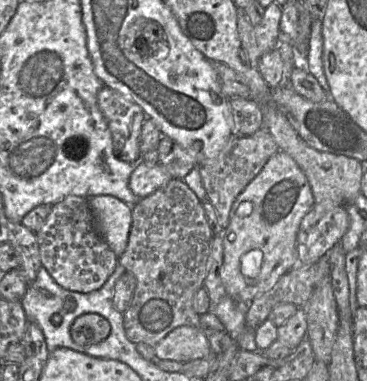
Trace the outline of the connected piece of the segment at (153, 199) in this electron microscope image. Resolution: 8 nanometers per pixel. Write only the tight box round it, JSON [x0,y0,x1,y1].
[118,178,234,355]

